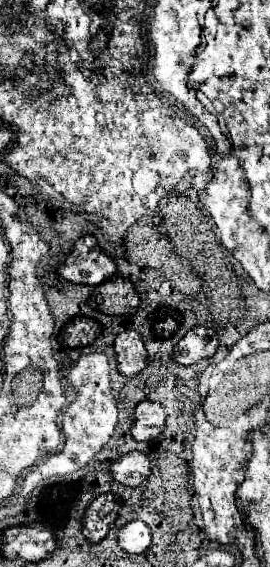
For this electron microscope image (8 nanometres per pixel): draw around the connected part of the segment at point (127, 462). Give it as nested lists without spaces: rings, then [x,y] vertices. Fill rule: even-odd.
[[[131,451],[123,457],[119,457],[111,465],[111,475],[115,481],[129,485],[129,487],[141,487],[149,481],[151,475],[151,459],[149,455],[141,451]]]

